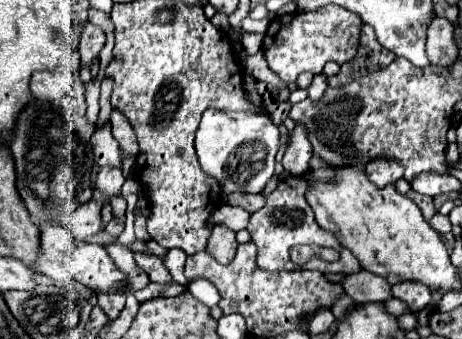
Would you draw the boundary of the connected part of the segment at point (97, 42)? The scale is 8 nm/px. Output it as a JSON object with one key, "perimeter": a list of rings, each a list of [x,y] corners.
{"perimeter":[[[87,24],[81,34],[81,60],[91,64],[105,46],[105,32],[93,24]]]}

